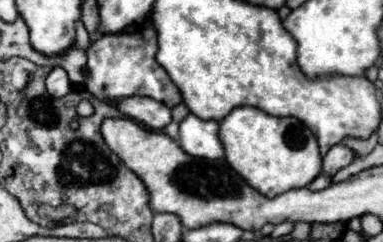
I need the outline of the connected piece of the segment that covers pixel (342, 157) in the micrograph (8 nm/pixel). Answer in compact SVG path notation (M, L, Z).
M335 145L323 159L323 173L327 177L333 177L339 169L347 167L351 161L353 161L353 151L347 149L345 145Z

